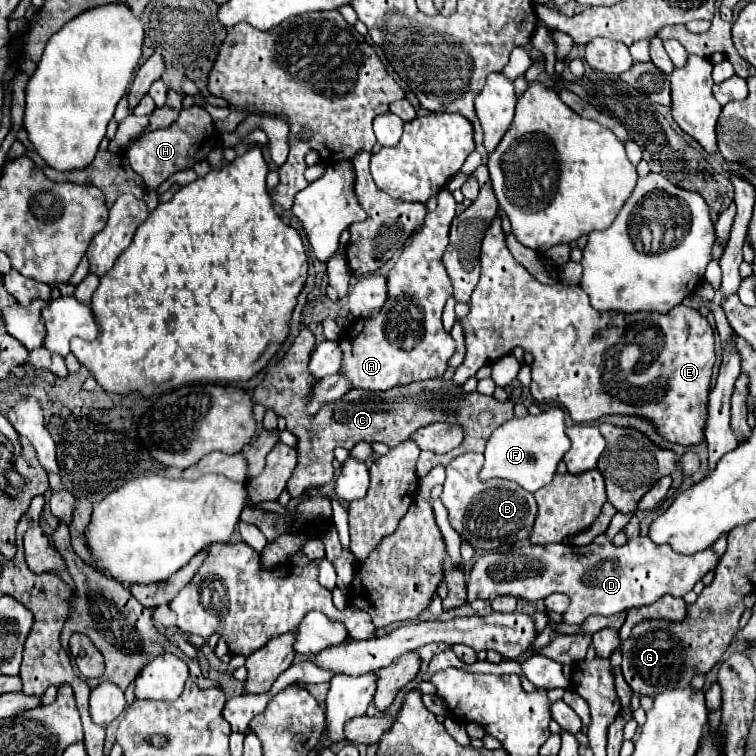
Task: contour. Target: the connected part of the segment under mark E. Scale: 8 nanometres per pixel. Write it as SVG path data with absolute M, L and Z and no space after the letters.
M496 217L490 229L486 231L480 253L482 273L470 299L470 313L466 317L458 317L458 323L462 325L466 337L466 357L452 375L454 385L464 385L466 379L474 377L474 373L482 365L486 365L486 361L492 363L498 357L512 353L512 349L522 347L524 351L534 353L530 391L538 403L558 403L570 413L576 423L596 421L602 415L612 413L642 415L658 427L658 431L666 437L668 443L700 443L706 425L710 377L716 361L714 333L706 317L702 317L692 307L676 305L666 315L638 311L626 317L626 313L616 313L616 323L610 323L612 313L606 311L602 313L602 327L598 327L600 313L590 305L588 295L578 285L542 285L540 281L534 281L534 277L526 269L522 269L518 261L514 261L512 253L506 247L500 223L502 219Z

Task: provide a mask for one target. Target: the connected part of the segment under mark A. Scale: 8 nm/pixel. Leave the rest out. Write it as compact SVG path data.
M442 189L438 193L438 207L430 211L426 215L426 221L412 233L410 243L402 249L402 255L386 275L386 285L388 285L386 305L382 305L376 317L356 319L352 321L352 327L344 331L340 339L340 351L342 351L340 375L350 381L352 389L386 391L392 389L394 385L408 385L420 379L442 377L442 373L446 371L446 363L456 351L456 341L442 327L442 309L446 299L452 295L452 285L442 265L442 253L448 245L448 229L454 215L456 215L456 201L448 189Z

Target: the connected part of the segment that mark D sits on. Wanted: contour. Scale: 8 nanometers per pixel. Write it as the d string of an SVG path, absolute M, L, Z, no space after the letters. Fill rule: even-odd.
M598 535L586 547L572 547L564 543L532 545L520 541L508 553L482 555L470 573L468 603L474 599L494 599L496 595L514 595L528 601L544 599L552 593L570 595L570 607L564 613L564 625L578 625L588 615L614 615L632 607L656 603L662 595L670 593L682 597L708 573L714 571L722 557L712 549L702 553L682 555L670 545L654 545L650 537L634 537L622 547L614 547L606 535Z

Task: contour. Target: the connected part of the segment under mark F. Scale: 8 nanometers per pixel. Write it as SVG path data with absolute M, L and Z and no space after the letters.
M550 407L538 415L526 415L522 419L514 417L506 421L502 427L494 429L494 433L488 439L486 451L484 451L484 467L480 471L480 479L510 479L516 481L520 487L526 491L536 491L540 487L546 487L554 473L556 465L564 457L564 453L570 449L572 441L566 435L566 425L564 425L564 411L560 407Z

